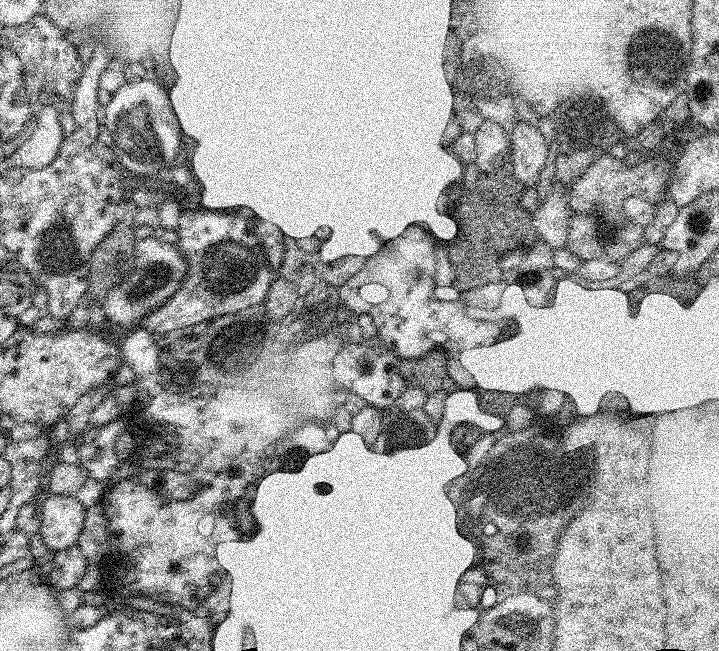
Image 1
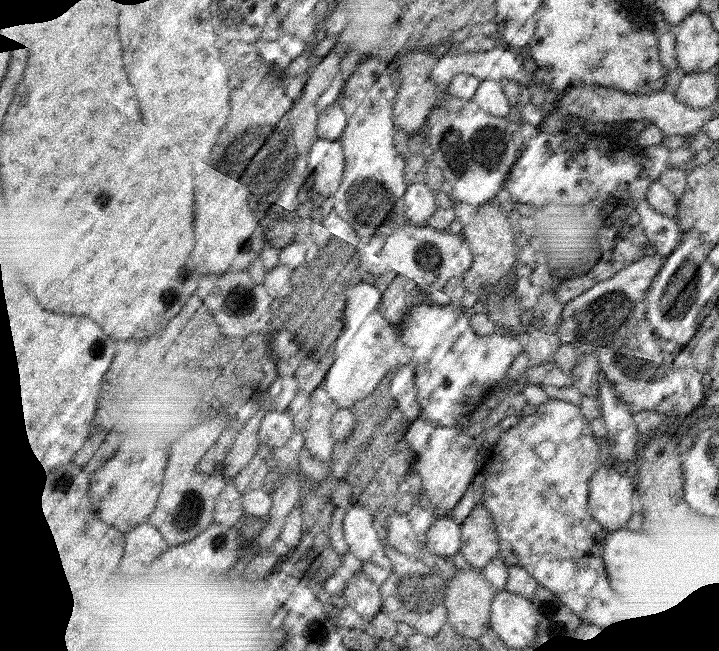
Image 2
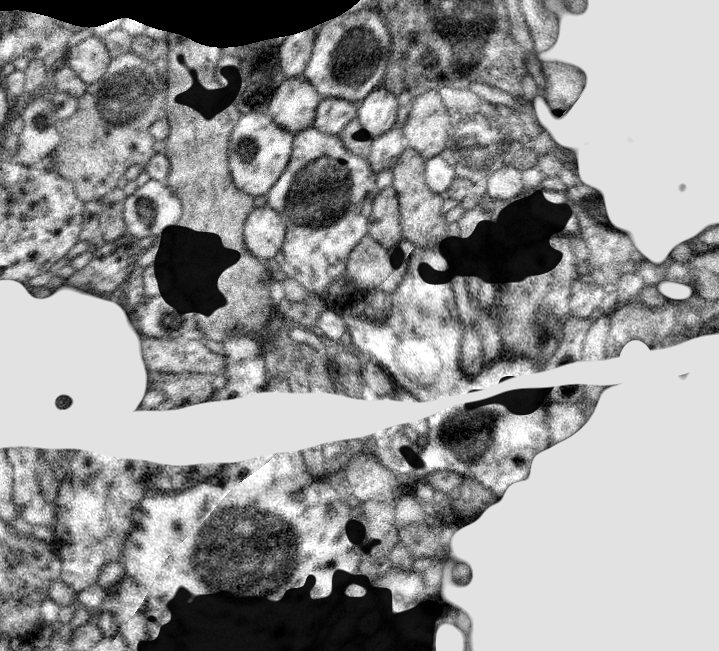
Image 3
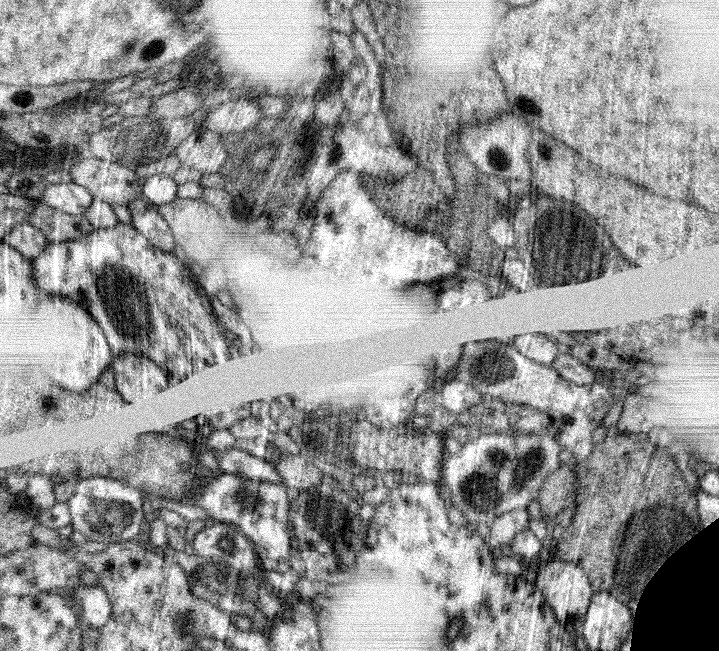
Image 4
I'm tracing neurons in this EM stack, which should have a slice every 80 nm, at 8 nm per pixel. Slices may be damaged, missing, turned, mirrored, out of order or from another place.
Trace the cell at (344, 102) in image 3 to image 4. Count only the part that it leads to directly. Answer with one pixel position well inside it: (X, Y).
(28, 238)

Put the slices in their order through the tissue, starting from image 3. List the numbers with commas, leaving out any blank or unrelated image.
3, 4, 1, 2

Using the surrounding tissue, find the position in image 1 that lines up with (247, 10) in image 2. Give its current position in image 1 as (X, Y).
(504, 633)

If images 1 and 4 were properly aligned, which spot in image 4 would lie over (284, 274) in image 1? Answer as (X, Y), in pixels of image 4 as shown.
(267, 457)

